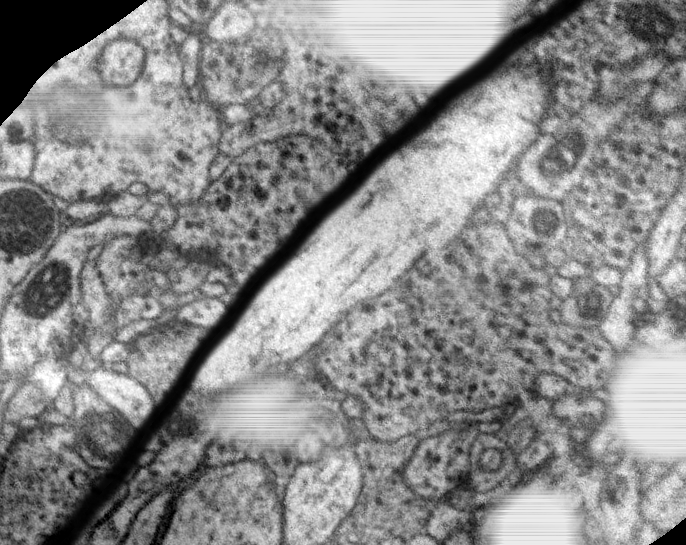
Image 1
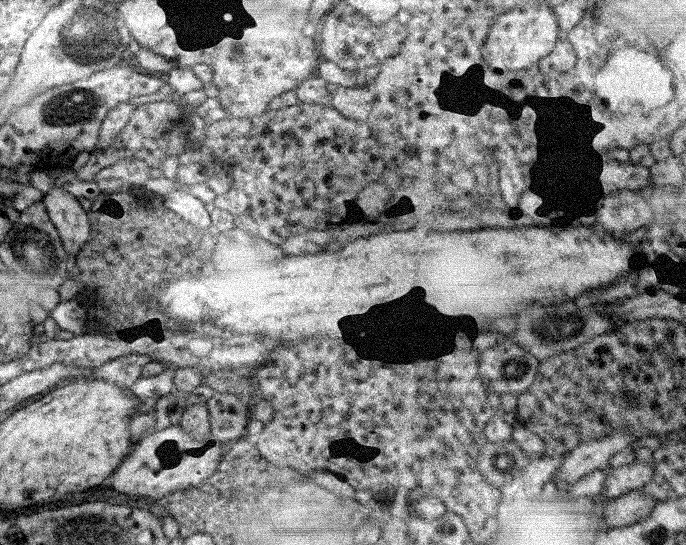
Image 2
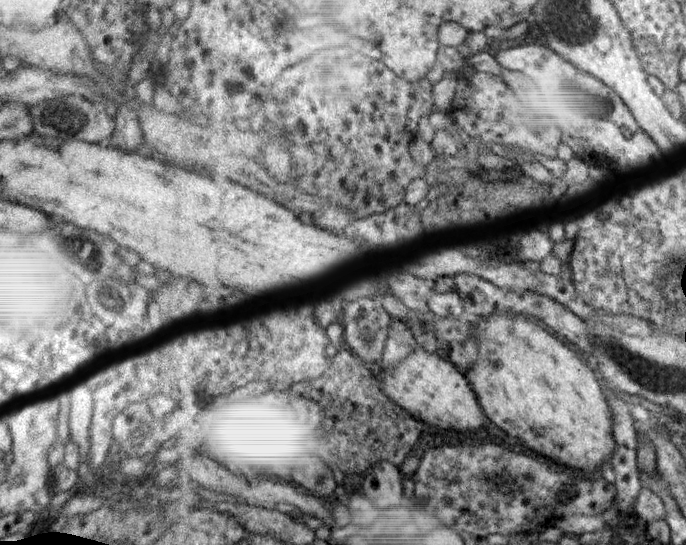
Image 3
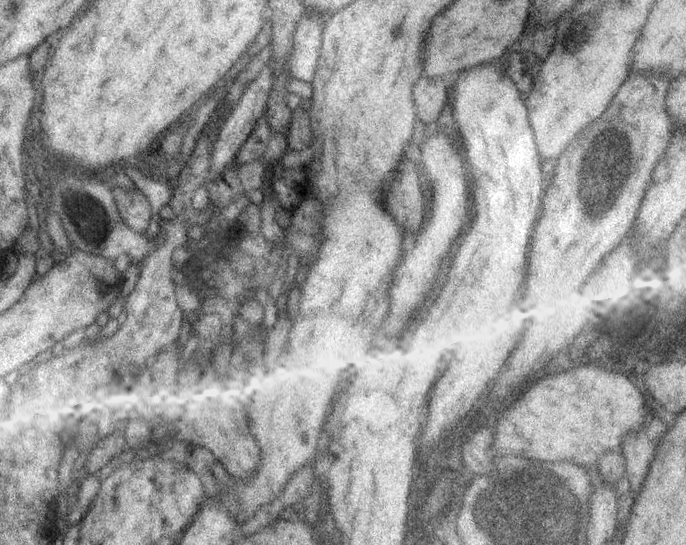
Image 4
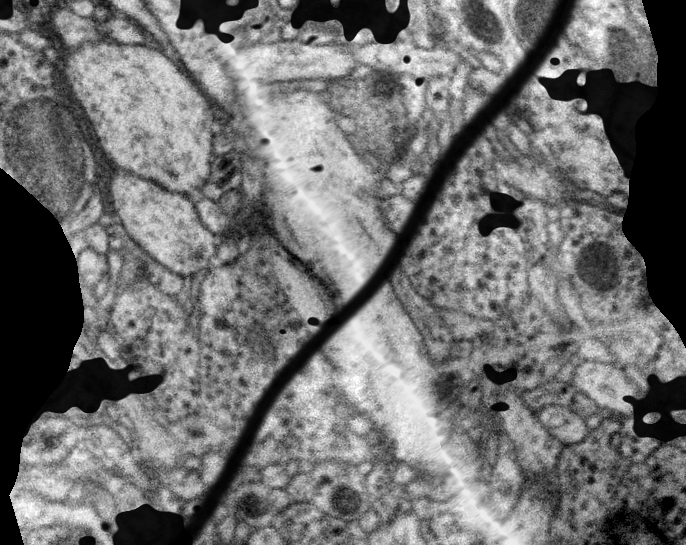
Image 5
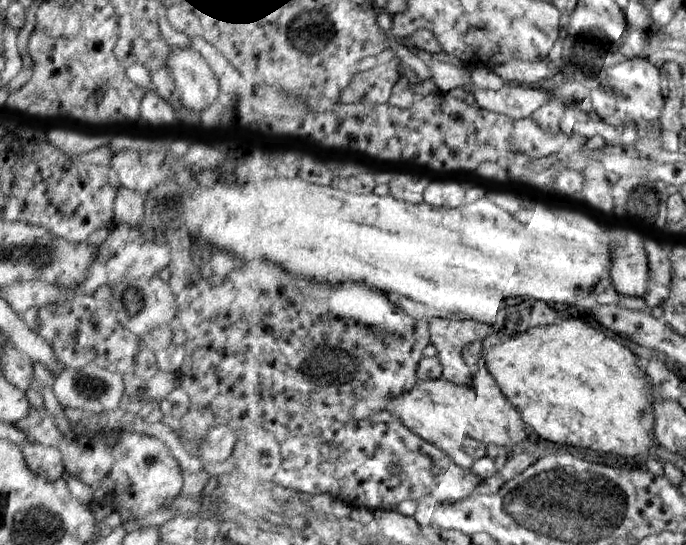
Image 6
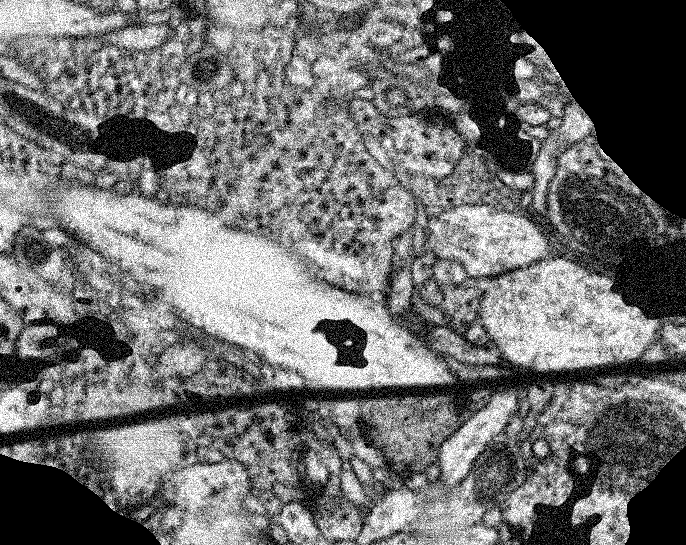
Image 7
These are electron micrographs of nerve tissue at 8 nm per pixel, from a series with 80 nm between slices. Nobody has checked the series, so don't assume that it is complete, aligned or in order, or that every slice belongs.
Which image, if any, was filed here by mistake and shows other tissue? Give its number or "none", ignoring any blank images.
4

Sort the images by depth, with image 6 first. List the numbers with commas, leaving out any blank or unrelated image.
6, 5, 7, 1, 2, 3

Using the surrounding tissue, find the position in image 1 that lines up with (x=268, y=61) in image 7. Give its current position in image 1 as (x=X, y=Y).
(x=569, y=356)

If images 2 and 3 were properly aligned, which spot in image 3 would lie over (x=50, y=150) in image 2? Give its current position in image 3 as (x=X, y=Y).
(x=599, y=147)

